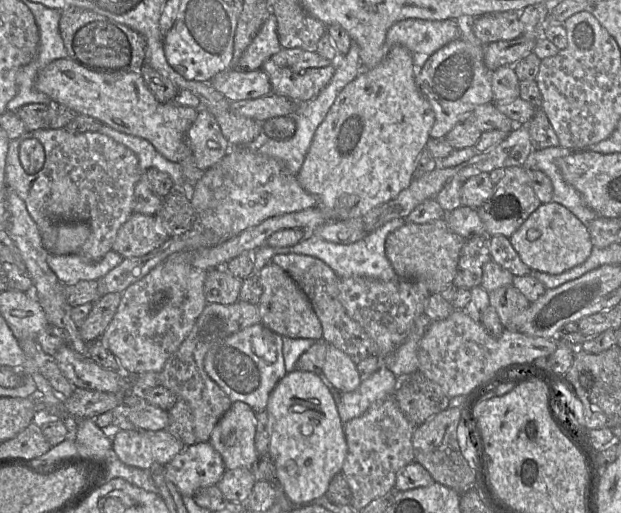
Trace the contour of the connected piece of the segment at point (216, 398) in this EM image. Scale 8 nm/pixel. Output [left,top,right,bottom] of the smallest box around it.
[159,300,261,443]

